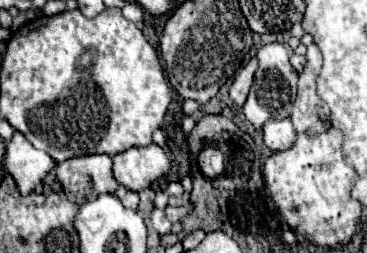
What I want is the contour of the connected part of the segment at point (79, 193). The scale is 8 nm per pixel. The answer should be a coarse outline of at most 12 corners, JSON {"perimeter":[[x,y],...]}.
{"perimeter":[[107,154],[57,164],[69,200],[85,204],[119,186]]}

